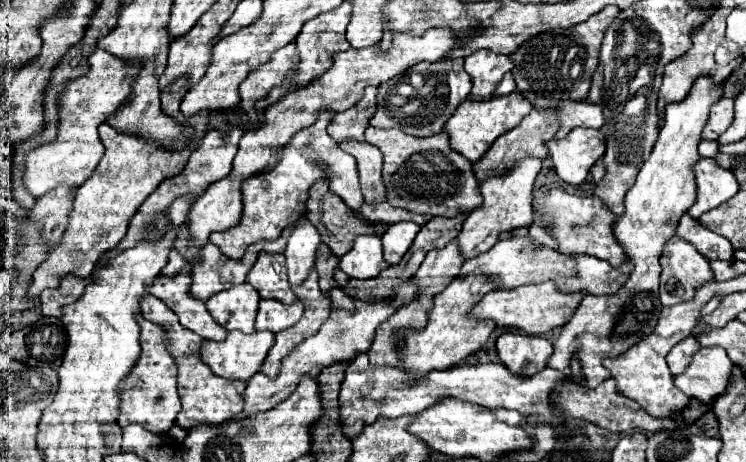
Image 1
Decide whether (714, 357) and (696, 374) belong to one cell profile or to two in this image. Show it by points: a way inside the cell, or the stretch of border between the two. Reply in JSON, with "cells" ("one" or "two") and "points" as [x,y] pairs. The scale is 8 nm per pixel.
{"cells":"one","points":[[706,367]]}

